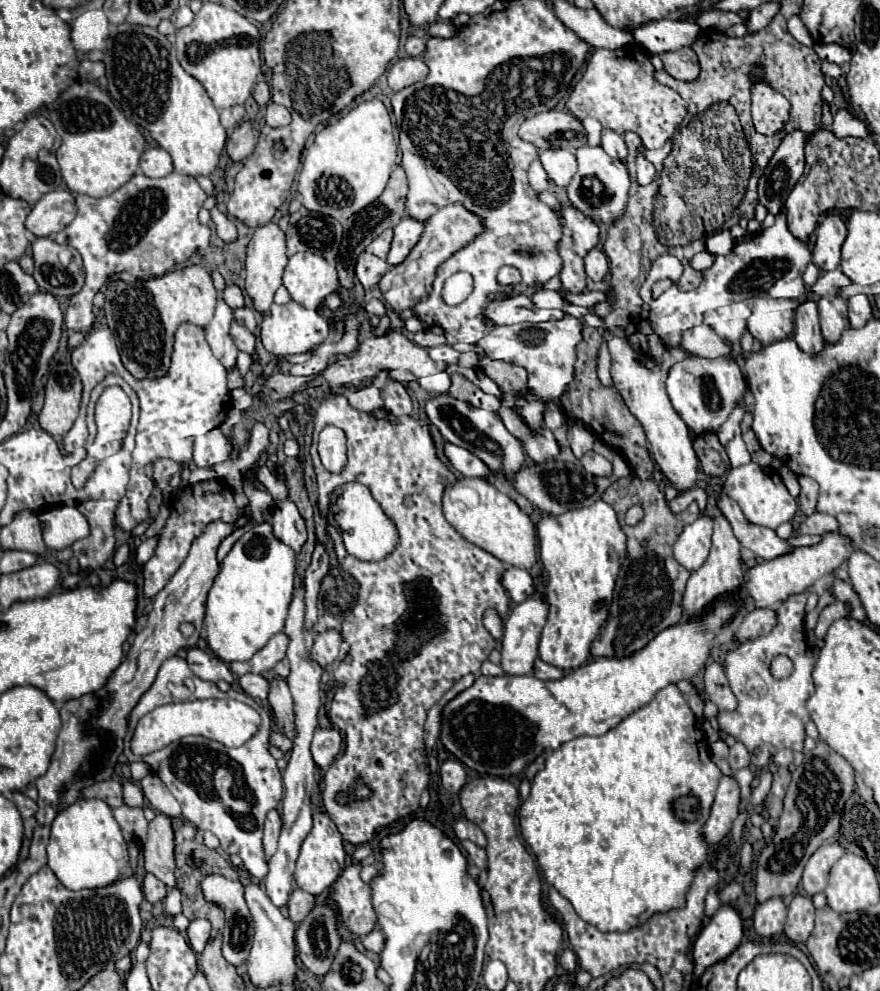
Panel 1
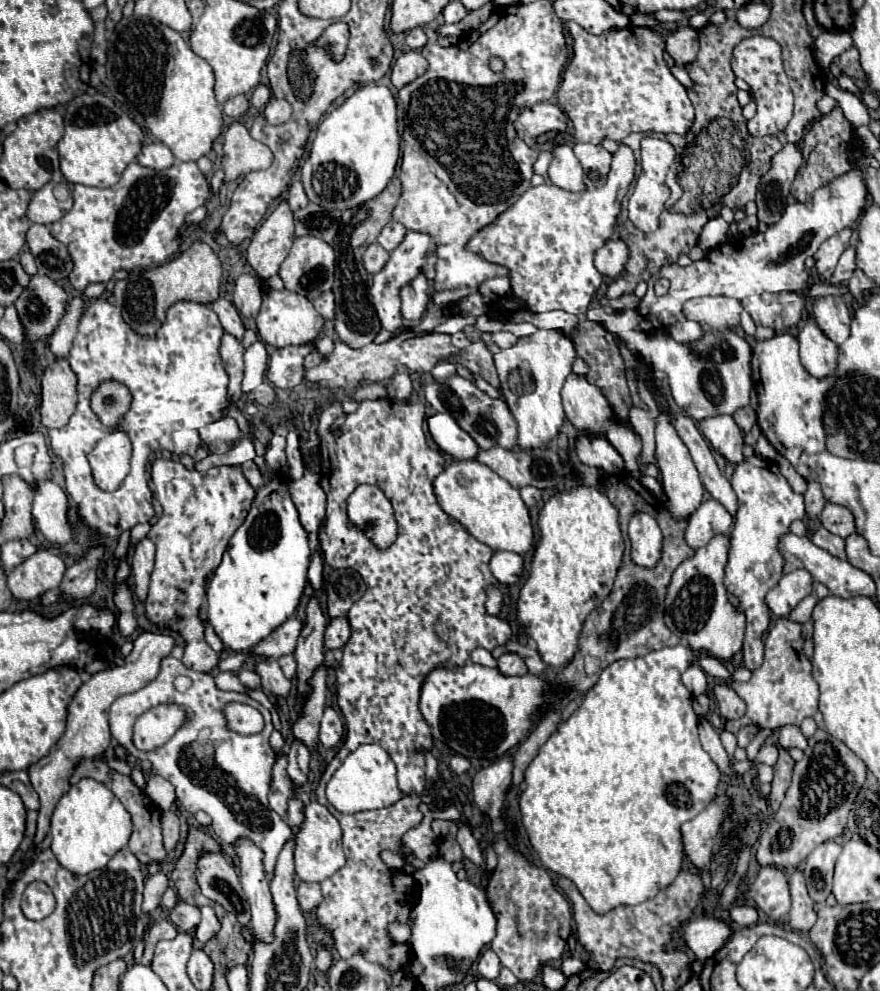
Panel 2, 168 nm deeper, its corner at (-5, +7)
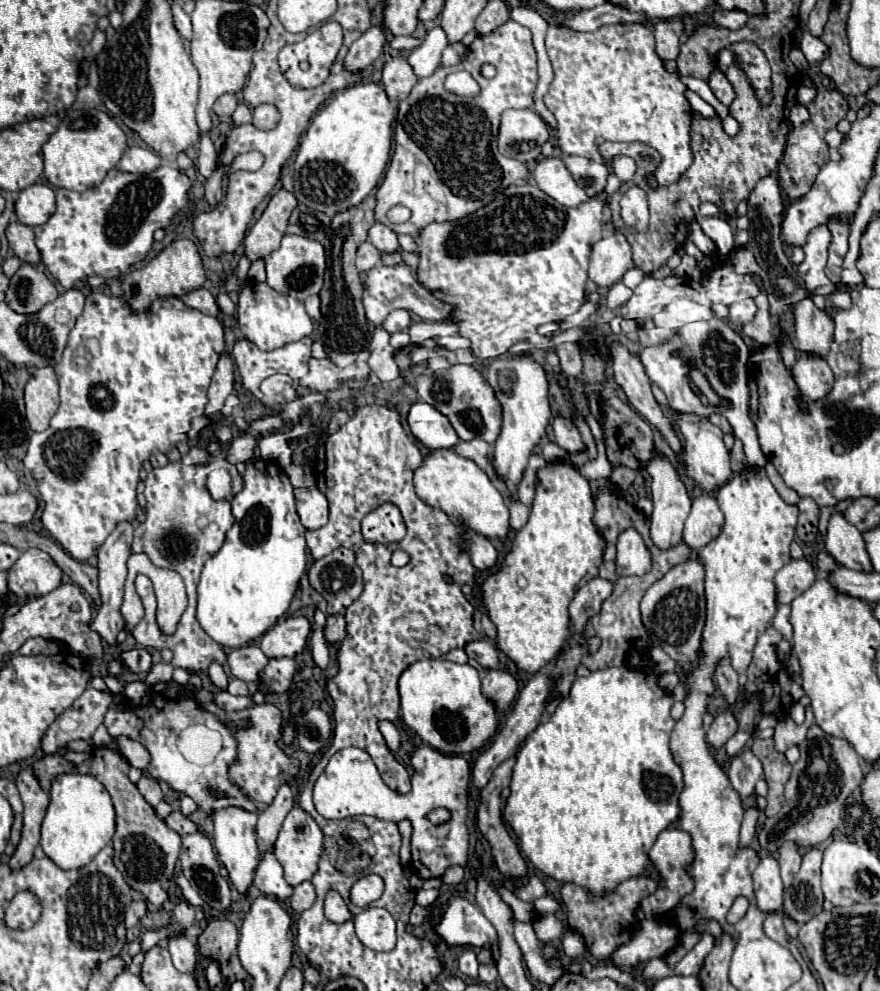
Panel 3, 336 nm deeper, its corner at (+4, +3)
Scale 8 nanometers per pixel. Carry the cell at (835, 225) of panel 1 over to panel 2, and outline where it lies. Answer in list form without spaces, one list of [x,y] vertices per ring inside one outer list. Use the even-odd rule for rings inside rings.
[[[844,228],[840,230],[838,234],[830,236],[820,248],[818,252],[814,254],[814,260],[816,260],[816,270],[818,270],[818,276],[822,282],[826,282],[830,278],[830,274],[834,272],[834,266],[838,264],[838,258],[842,256],[842,252],[850,246],[850,236],[852,236],[852,230],[850,228]]]

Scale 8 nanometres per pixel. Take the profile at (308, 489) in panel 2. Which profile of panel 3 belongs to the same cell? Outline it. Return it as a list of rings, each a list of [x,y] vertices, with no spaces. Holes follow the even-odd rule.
[[[297,488],[297,512],[301,516],[301,524],[309,530],[321,528],[327,524],[327,498],[319,492],[319,488]]]

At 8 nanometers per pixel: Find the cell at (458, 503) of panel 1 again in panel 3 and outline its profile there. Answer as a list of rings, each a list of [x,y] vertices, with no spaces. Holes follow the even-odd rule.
[[[451,448],[431,450],[413,474],[417,496],[433,508],[441,508],[447,516],[455,516],[463,526],[487,538],[505,540],[509,534],[509,508],[503,494],[493,486],[487,474],[469,458],[459,456]]]

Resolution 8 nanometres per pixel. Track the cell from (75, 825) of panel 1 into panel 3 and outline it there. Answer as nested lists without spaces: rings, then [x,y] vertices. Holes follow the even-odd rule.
[[[69,772],[51,780],[47,814],[41,824],[41,848],[63,870],[89,864],[105,848],[115,830],[115,810],[105,786],[91,774]]]

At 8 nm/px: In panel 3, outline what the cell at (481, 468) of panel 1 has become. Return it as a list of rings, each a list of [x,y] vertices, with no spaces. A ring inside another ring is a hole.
[[[413,402],[407,414],[407,424],[411,434],[421,440],[429,450],[437,448],[453,448],[459,438],[453,430],[451,422],[433,406],[427,402]]]

